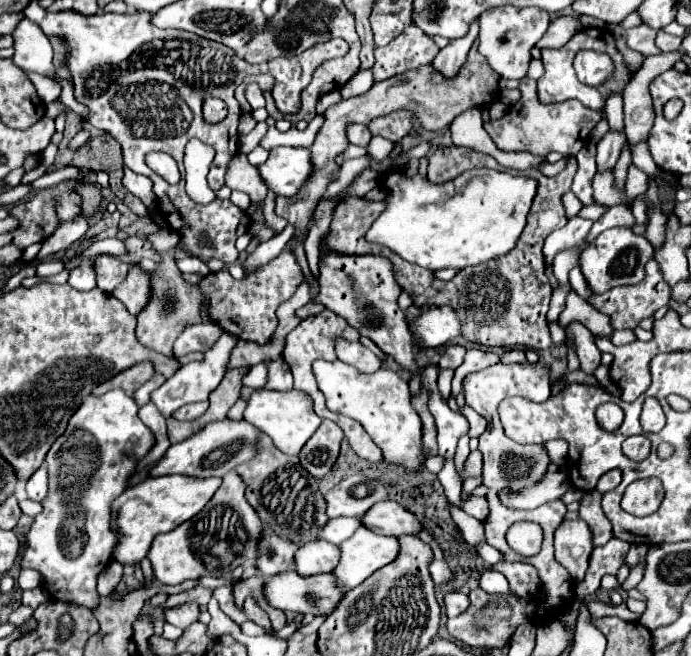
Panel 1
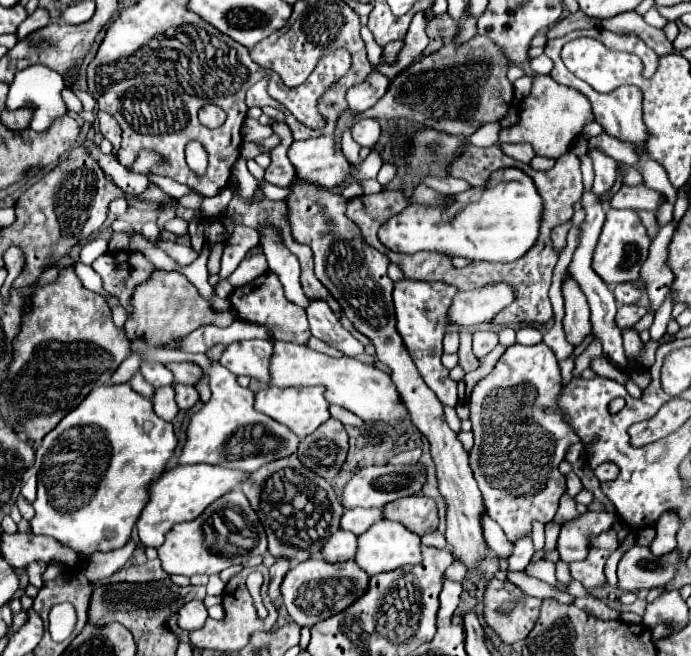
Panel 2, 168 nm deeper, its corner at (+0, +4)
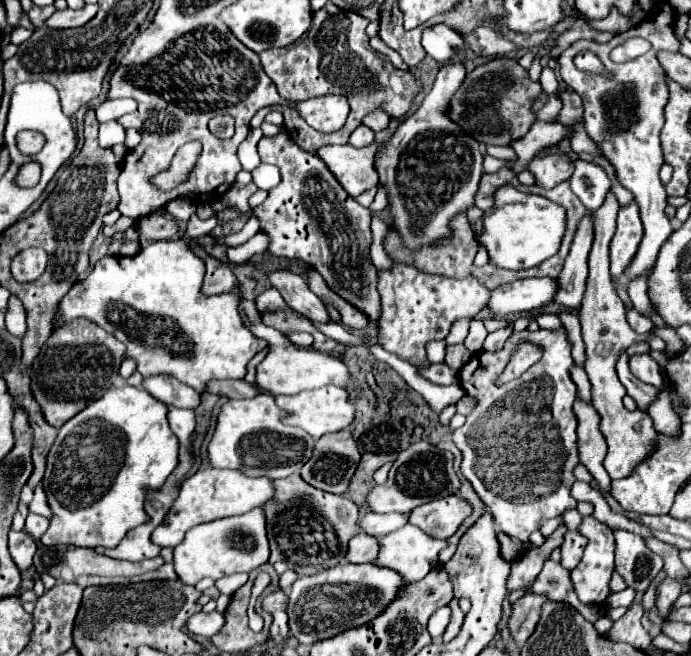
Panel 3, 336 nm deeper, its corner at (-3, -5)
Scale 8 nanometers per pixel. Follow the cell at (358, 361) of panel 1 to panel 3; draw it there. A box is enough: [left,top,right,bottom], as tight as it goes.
[268,269,330,323]

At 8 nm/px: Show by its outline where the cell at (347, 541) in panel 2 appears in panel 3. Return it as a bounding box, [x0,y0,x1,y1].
[346,533,378,563]

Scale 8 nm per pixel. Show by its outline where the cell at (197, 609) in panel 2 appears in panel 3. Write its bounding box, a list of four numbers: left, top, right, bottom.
[188,611,226,637]

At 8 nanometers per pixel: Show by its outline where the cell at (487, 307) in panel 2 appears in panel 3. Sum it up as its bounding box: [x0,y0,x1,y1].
[490,277,560,319]

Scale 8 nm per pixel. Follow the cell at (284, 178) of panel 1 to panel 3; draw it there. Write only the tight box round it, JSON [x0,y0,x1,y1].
[318,143,380,197]

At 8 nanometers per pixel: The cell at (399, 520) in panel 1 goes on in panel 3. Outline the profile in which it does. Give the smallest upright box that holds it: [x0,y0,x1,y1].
[410,495,472,539]

